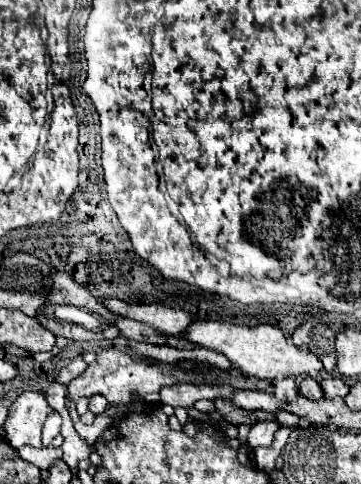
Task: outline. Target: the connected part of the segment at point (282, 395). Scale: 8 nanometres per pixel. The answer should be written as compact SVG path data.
M282 379L276 383L276 393L274 393L280 401L294 401L296 397L300 397L298 393L298 381L296 379Z

